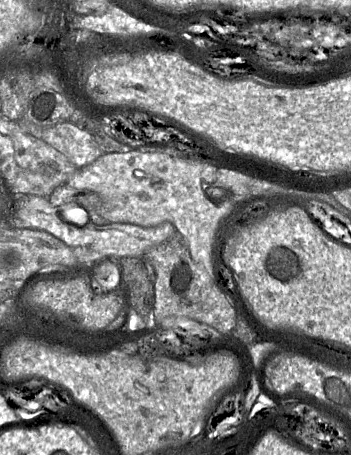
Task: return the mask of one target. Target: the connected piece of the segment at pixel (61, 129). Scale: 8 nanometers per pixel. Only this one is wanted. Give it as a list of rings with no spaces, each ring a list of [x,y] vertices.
[[[69,121],[43,128],[42,140],[65,155],[76,168],[93,163],[103,154],[88,131]]]

